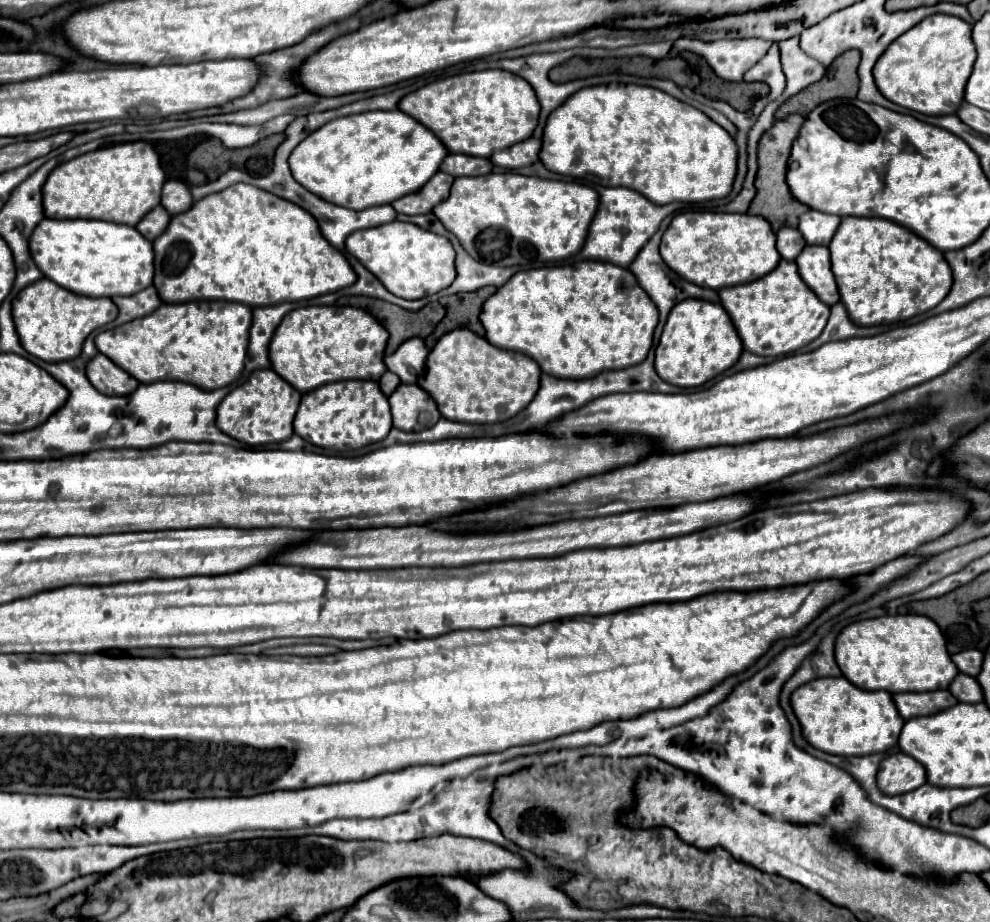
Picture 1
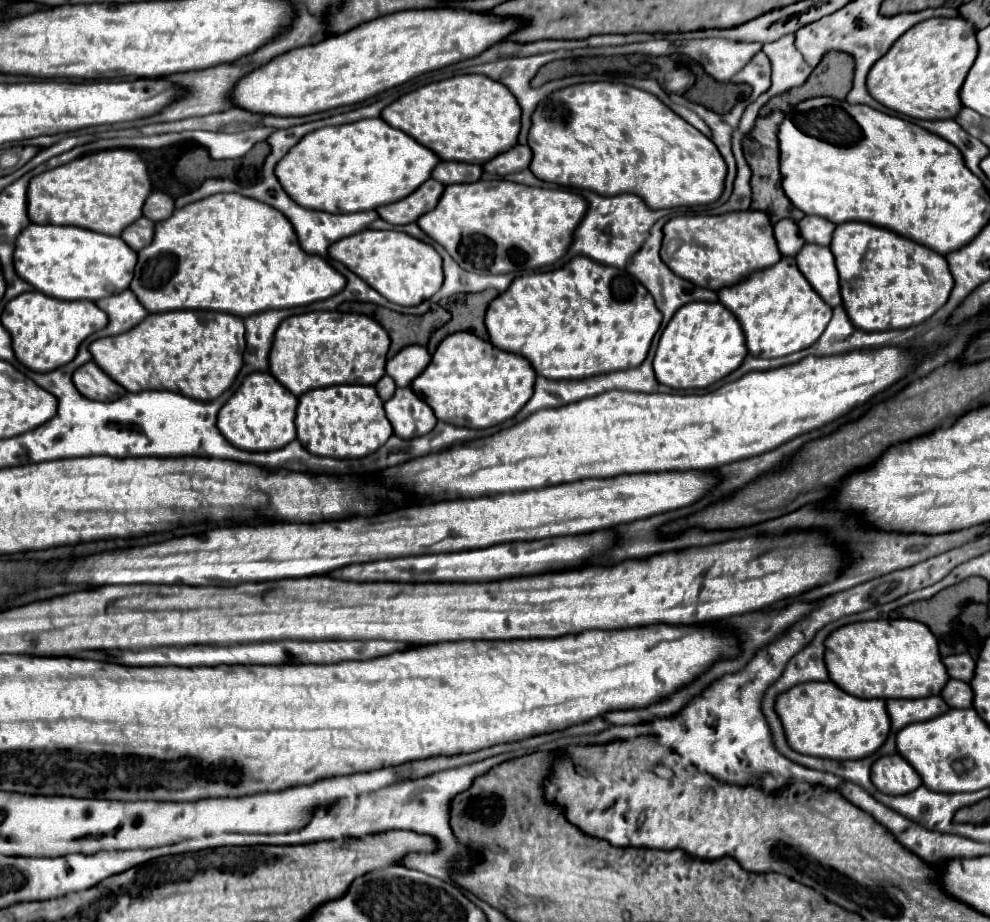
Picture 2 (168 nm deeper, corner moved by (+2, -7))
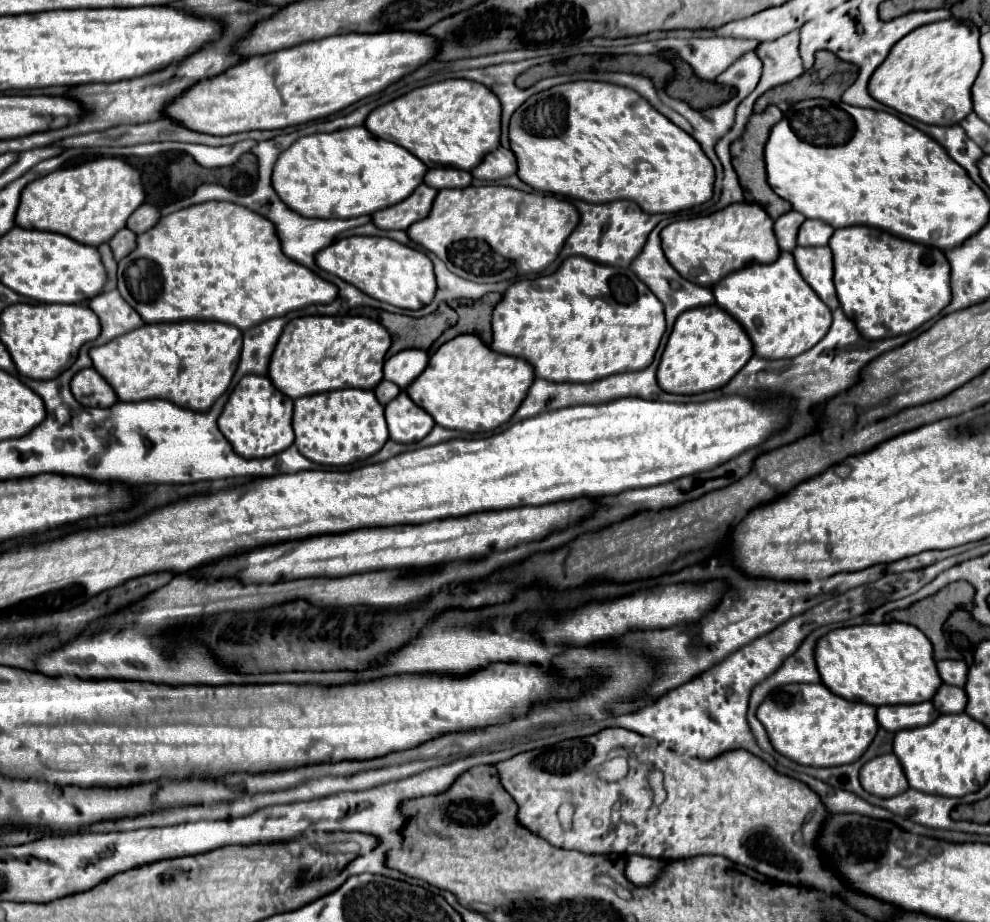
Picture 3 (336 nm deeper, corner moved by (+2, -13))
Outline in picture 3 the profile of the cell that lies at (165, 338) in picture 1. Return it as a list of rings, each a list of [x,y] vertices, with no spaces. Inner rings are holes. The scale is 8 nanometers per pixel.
[[[184,320],[170,324],[144,324],[104,346],[94,346],[90,350],[90,358],[94,362],[94,368],[106,378],[106,382],[110,382],[120,400],[136,402],[148,398],[164,398],[182,408],[204,412],[228,390],[240,362],[240,350],[242,332],[236,326],[208,320]]]

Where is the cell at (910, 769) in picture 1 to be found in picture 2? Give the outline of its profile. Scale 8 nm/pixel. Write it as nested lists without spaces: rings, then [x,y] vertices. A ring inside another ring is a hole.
[[[900,754],[878,758],[872,764],[870,778],[880,792],[892,794],[892,796],[908,794],[922,784],[916,770]]]

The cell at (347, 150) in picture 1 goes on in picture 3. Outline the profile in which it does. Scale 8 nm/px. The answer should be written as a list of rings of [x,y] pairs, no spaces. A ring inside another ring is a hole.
[[[354,126],[294,142],[276,160],[272,186],[302,216],[354,218],[402,202],[424,182],[426,172],[428,166],[402,146],[372,136],[366,126]]]

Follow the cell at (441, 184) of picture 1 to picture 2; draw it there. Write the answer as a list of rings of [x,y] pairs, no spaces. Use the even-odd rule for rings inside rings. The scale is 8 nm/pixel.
[[[430,178],[410,196],[402,198],[394,204],[380,206],[376,212],[382,220],[386,220],[390,224],[410,224],[410,222],[416,222],[422,214],[436,208],[442,192],[444,192],[444,186],[438,180]]]

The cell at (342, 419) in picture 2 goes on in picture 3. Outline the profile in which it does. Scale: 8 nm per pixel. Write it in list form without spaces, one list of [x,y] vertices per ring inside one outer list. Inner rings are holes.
[[[344,388],[298,398],[294,402],[294,444],[316,464],[346,466],[376,454],[388,440],[384,408],[372,390]]]

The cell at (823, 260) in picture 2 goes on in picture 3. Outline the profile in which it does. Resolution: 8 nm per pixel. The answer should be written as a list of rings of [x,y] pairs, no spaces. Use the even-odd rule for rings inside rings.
[[[798,246],[794,252],[796,266],[804,280],[812,286],[812,290],[820,296],[820,300],[830,308],[836,310],[840,306],[836,298],[836,288],[832,282],[834,266],[832,266],[832,252],[828,246],[822,248],[804,248]]]

